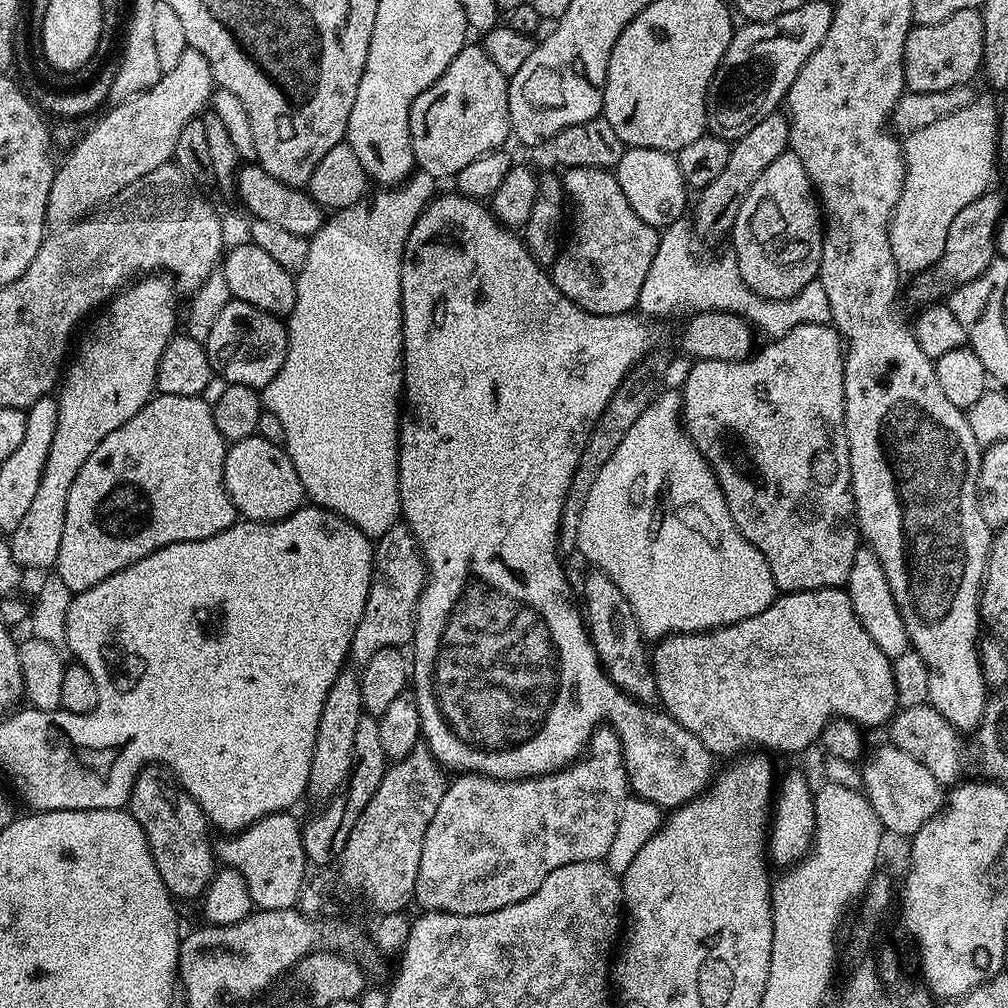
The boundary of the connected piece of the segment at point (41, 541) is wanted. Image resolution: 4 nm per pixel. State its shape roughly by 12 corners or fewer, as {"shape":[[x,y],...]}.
{"shape":[[148,274],[95,317],[59,389],[38,494],[10,533],[51,569],[98,442],[157,391],[178,289]]}

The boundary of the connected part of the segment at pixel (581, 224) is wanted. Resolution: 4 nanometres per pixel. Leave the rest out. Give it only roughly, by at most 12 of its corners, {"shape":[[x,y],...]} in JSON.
{"shape":[[564,168],[552,281],[599,316],[638,305],[661,233],[609,169]]}

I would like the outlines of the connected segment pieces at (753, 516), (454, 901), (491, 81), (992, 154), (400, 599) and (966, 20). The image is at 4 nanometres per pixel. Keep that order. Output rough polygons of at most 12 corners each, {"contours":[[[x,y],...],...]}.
{"contours":[[[845,341],[696,360],[684,431],[781,593],[862,537]],[[620,739],[526,780],[460,774],[418,862],[424,912],[486,914],[603,861]],[[479,43],[412,103],[416,168],[503,149],[508,82]],[[997,101],[903,137],[888,226],[901,273],[942,258],[993,187]],[[403,522],[375,541],[350,660],[411,641],[426,569]],[[958,10],[913,27],[904,87],[941,92],[975,81],[984,18]]]}

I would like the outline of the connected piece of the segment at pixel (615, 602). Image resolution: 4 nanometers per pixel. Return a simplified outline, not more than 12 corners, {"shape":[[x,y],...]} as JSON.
{"shape":[[609,576],[584,580],[582,612],[605,674],[640,704],[660,698],[649,649]]}

